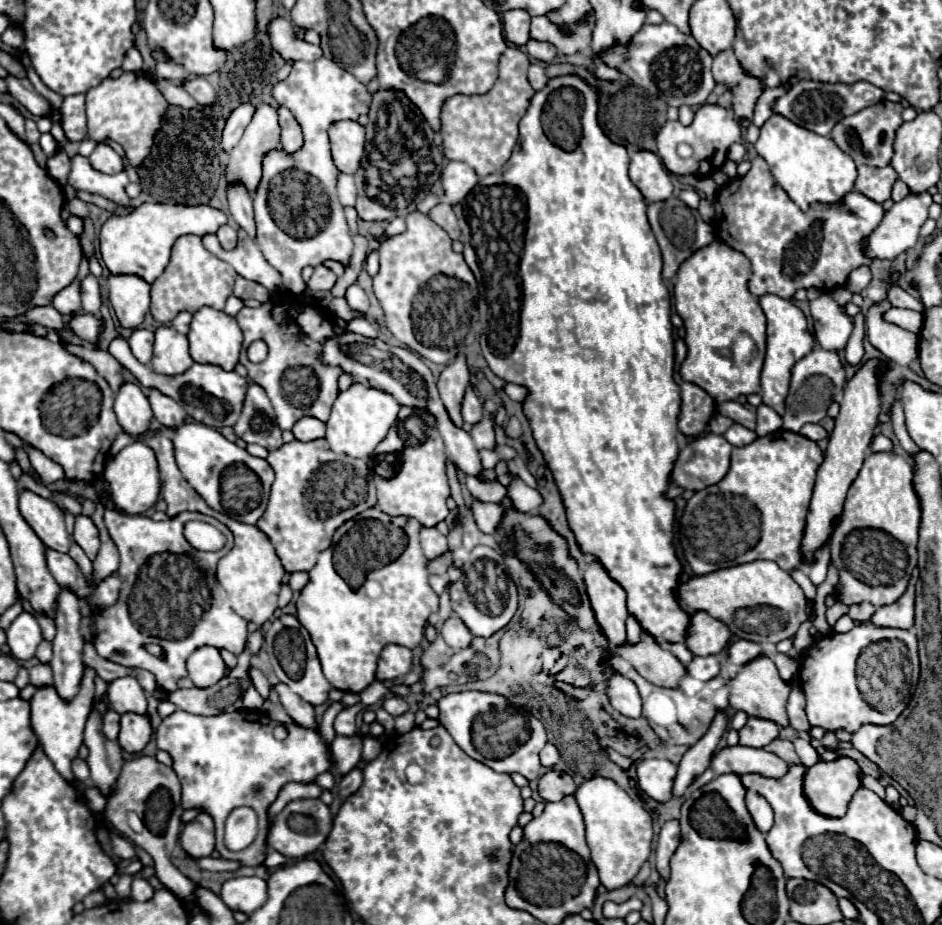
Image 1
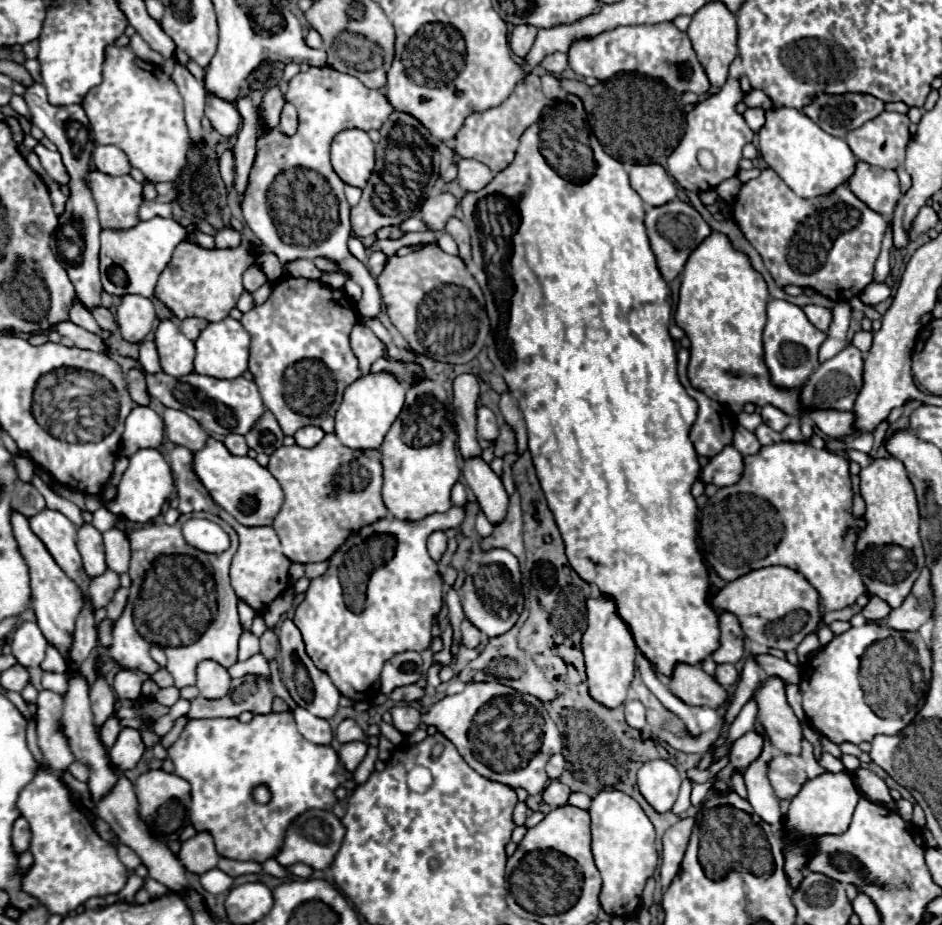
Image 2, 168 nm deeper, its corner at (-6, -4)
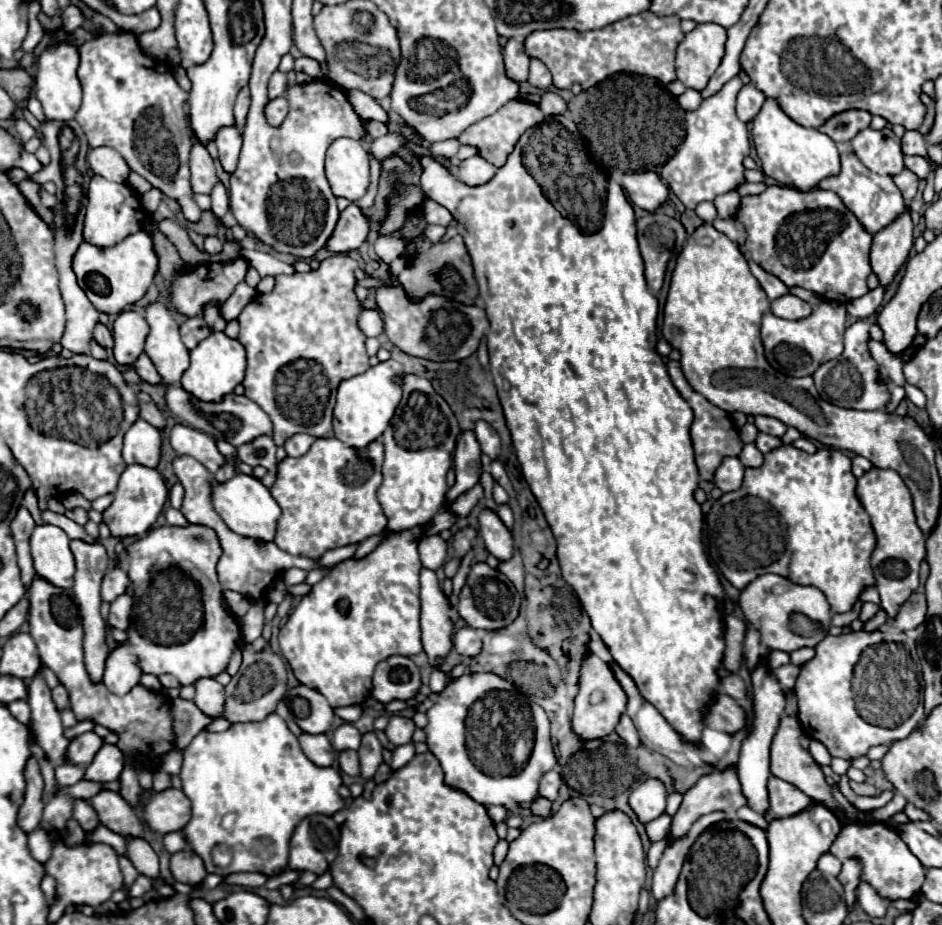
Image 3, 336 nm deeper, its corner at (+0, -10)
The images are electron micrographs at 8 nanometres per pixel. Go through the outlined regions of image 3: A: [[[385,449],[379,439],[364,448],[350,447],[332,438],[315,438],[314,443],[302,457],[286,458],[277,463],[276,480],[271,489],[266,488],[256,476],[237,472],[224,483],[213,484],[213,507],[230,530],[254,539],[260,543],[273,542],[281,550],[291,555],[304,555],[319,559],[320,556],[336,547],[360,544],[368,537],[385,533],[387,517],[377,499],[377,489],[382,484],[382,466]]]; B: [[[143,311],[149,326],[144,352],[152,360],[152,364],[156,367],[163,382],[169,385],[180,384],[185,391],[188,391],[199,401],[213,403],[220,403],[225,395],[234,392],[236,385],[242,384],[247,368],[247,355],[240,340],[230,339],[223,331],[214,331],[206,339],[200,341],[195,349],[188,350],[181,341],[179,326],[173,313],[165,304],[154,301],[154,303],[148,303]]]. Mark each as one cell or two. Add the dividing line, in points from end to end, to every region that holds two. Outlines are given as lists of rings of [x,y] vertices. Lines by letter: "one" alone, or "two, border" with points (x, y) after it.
A: two, border (269, 489), (271, 497), (280, 509), (273, 541)
B: two, border (189, 350), (189, 363), (181, 374), (179, 383)

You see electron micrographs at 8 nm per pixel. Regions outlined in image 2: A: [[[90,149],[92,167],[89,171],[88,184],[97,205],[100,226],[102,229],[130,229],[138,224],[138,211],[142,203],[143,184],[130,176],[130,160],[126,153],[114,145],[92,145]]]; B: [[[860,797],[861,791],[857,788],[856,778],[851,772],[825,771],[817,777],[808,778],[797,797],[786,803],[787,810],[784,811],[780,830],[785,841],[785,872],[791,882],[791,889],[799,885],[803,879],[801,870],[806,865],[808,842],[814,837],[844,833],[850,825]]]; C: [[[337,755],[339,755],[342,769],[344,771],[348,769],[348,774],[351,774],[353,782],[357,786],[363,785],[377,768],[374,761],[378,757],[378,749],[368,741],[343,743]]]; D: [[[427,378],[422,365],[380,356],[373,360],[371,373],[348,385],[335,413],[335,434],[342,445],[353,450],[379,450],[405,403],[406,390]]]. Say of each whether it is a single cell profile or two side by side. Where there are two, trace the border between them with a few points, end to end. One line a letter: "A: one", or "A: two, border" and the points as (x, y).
A: two, border (93, 169), (113, 175), (129, 174)
B: one
C: two, border (370, 744), (367, 753), (352, 773)
D: two, border (371, 373), (386, 370), (405, 390)

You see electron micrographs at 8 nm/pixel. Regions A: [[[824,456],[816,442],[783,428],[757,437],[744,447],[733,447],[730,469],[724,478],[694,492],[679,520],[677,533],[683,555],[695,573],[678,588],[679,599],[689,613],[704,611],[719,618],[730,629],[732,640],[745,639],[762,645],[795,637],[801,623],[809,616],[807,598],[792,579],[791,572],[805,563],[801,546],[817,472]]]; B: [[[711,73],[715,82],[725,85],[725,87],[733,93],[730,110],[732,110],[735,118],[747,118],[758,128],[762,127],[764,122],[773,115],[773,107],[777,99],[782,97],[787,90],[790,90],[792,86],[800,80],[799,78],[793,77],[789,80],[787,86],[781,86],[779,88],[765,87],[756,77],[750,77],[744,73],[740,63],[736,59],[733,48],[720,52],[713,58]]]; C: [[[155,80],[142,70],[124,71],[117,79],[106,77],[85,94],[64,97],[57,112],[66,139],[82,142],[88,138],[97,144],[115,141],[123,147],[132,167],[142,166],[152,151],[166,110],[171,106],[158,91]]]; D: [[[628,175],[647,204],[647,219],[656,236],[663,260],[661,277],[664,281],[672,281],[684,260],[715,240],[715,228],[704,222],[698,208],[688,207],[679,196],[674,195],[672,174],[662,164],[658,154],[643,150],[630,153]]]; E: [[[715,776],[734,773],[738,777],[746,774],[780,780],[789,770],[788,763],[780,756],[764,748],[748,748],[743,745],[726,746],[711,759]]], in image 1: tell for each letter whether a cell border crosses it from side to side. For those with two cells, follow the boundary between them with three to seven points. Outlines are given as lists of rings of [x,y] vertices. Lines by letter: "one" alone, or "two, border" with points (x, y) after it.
A: two, border (790, 572), (773, 560), (757, 559), (718, 568), (714, 571), (695, 576)
B: two, border (763, 86), (753, 105), (751, 120)
C: two, border (85, 94), (84, 105), (87, 137)
D: two, border (673, 195), (664, 200), (646, 203)
E: one

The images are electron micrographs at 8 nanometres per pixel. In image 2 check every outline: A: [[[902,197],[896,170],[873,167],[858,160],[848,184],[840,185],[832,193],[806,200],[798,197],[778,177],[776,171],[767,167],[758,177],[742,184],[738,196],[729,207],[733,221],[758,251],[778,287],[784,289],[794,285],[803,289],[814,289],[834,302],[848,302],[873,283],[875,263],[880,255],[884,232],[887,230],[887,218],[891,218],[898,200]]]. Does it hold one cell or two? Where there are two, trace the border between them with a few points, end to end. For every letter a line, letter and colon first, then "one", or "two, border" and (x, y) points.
A: two, border (848, 184), (847, 186), (861, 200), (886, 218)

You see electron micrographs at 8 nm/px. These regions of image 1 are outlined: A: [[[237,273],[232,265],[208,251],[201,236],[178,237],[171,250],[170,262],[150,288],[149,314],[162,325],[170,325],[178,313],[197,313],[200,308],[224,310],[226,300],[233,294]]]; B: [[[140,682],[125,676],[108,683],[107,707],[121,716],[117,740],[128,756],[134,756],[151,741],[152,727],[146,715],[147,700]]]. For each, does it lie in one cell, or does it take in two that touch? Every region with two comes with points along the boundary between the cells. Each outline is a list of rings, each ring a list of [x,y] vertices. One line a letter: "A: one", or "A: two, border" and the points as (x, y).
A: one
B: two, border (145, 715), (125, 712), (121, 716)

